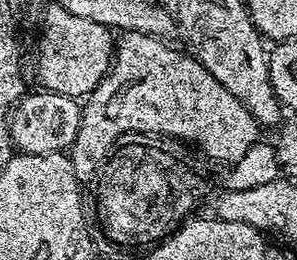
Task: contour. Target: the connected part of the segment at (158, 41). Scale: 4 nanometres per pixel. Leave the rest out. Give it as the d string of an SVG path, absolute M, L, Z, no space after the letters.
M124 32L116 37L115 55L109 73L101 79L99 86L84 97L81 104L79 134L67 149L71 170L75 170L78 182L92 181L103 161L108 157L111 146L126 134L144 136L173 136L197 144L209 157L232 164L243 156L260 139L261 126L243 103L188 51L181 52L162 37Z

